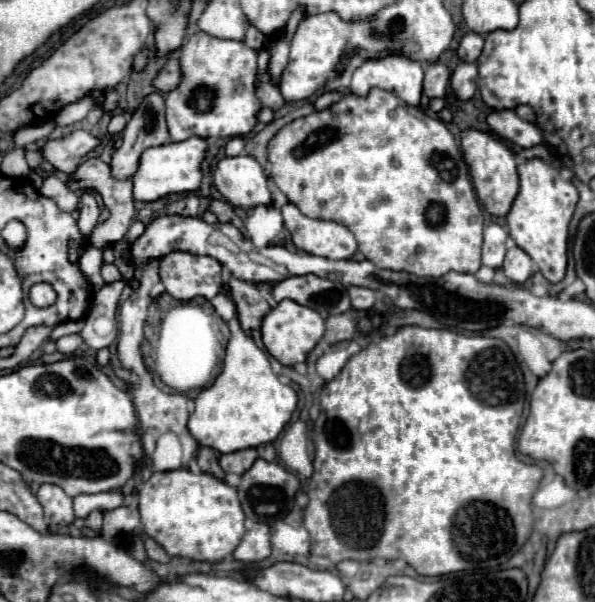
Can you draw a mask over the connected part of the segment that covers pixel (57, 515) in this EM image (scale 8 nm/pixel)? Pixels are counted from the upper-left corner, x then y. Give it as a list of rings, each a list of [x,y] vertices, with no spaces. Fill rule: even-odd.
[[[41,484],[37,488],[37,500],[43,506],[45,518],[49,524],[55,526],[69,526],[75,516],[73,516],[73,506],[71,506],[71,498],[53,484]]]

